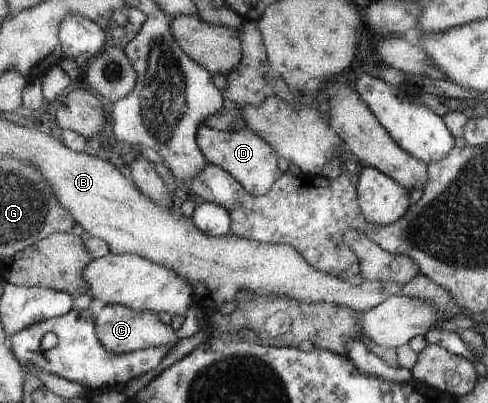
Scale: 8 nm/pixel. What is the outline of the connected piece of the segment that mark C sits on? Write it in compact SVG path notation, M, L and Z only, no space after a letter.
M105 305L102 308L95 320L95 333L102 346L105 346L110 353L116 354L159 347L160 345L172 345L180 341L178 334L170 328L170 324L164 324L158 318L158 313L136 312L122 305Z

